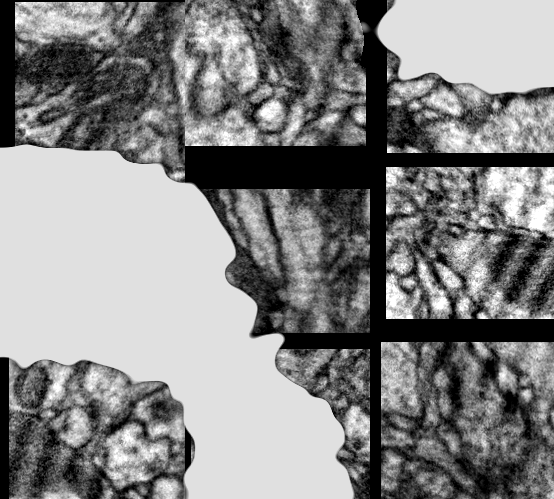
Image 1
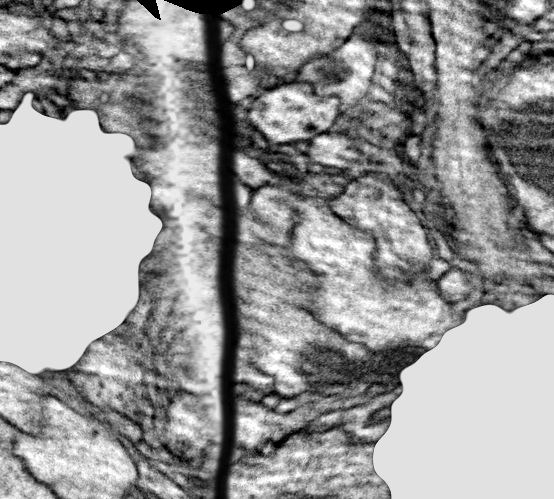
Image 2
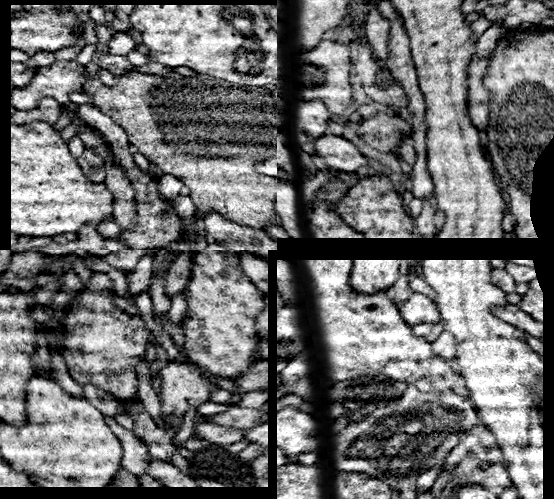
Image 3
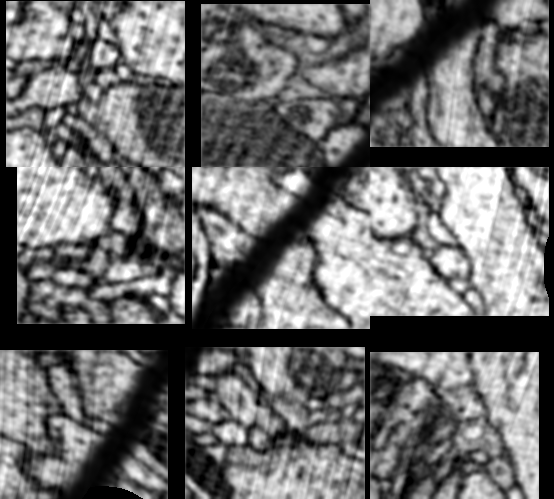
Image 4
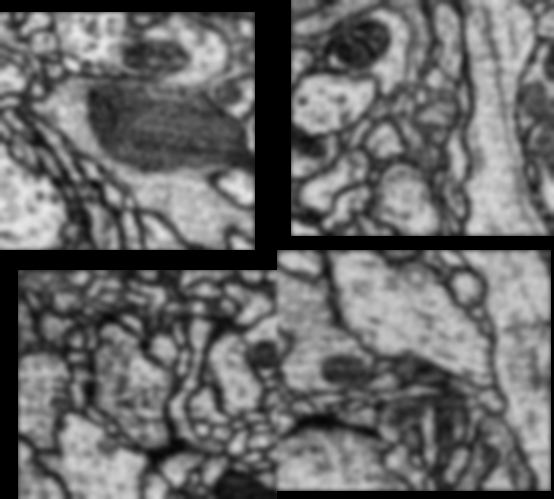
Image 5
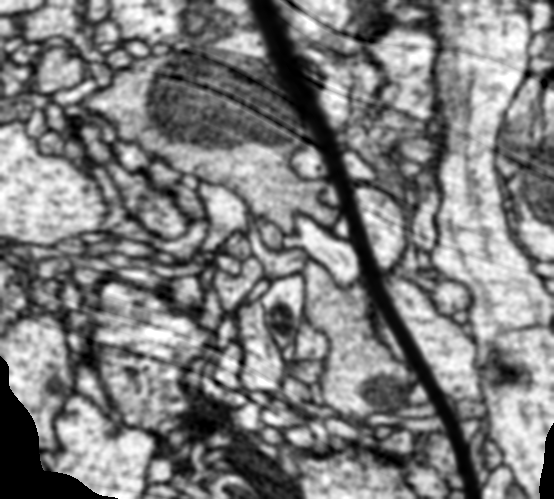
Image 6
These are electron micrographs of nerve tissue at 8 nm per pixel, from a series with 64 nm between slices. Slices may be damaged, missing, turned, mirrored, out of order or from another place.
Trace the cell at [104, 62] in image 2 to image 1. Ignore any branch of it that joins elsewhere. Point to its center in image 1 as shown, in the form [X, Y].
[452, 217]

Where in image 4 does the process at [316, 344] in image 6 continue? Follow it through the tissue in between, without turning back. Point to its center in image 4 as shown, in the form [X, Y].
[246, 311]

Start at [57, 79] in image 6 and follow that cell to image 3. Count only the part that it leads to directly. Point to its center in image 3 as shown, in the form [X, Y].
[63, 78]

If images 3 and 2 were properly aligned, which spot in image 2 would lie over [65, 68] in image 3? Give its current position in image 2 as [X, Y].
[49, 70]

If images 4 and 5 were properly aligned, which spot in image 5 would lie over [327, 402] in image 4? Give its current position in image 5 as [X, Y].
[355, 390]

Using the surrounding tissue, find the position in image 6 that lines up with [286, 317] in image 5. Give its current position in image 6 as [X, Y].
[316, 320]

